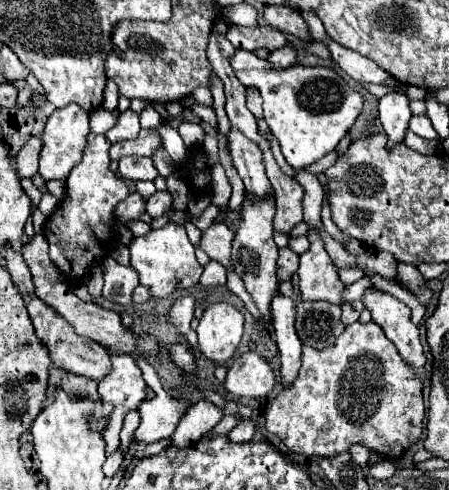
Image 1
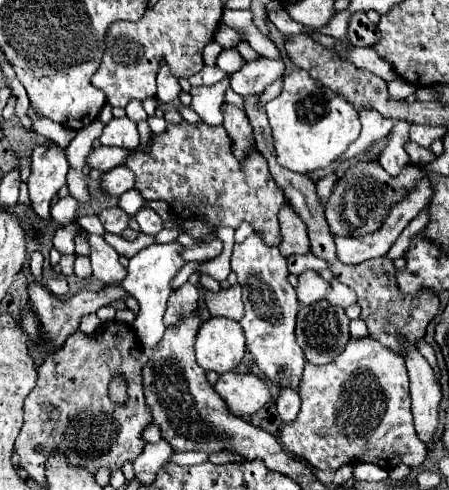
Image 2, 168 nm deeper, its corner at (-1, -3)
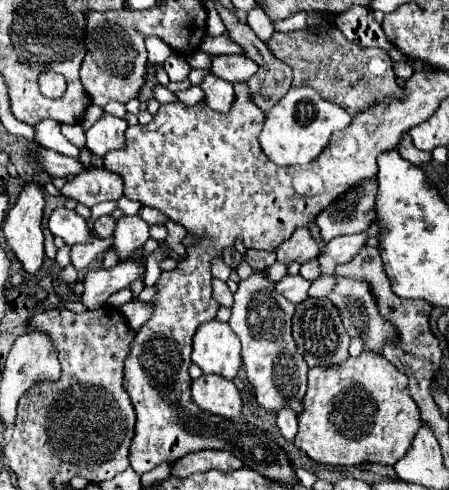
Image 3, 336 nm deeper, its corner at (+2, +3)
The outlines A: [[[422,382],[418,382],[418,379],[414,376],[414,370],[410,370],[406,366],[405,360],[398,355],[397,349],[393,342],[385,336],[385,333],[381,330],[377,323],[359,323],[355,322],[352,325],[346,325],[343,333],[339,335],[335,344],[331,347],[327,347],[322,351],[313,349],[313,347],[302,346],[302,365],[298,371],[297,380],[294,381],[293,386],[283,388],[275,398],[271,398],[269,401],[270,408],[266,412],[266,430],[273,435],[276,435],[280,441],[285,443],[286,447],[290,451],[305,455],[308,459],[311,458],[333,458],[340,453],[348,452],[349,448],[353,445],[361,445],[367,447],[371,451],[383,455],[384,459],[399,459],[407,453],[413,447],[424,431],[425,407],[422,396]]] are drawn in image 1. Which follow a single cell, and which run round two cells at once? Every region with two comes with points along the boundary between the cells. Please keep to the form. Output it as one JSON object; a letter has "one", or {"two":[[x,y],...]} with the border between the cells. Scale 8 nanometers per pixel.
{"A":"one"}

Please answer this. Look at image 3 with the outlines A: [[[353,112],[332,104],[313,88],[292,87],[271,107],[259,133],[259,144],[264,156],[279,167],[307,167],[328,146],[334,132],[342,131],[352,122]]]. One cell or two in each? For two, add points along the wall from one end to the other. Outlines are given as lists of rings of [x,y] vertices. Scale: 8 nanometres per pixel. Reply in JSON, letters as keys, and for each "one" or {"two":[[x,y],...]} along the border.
{"A":"one"}

